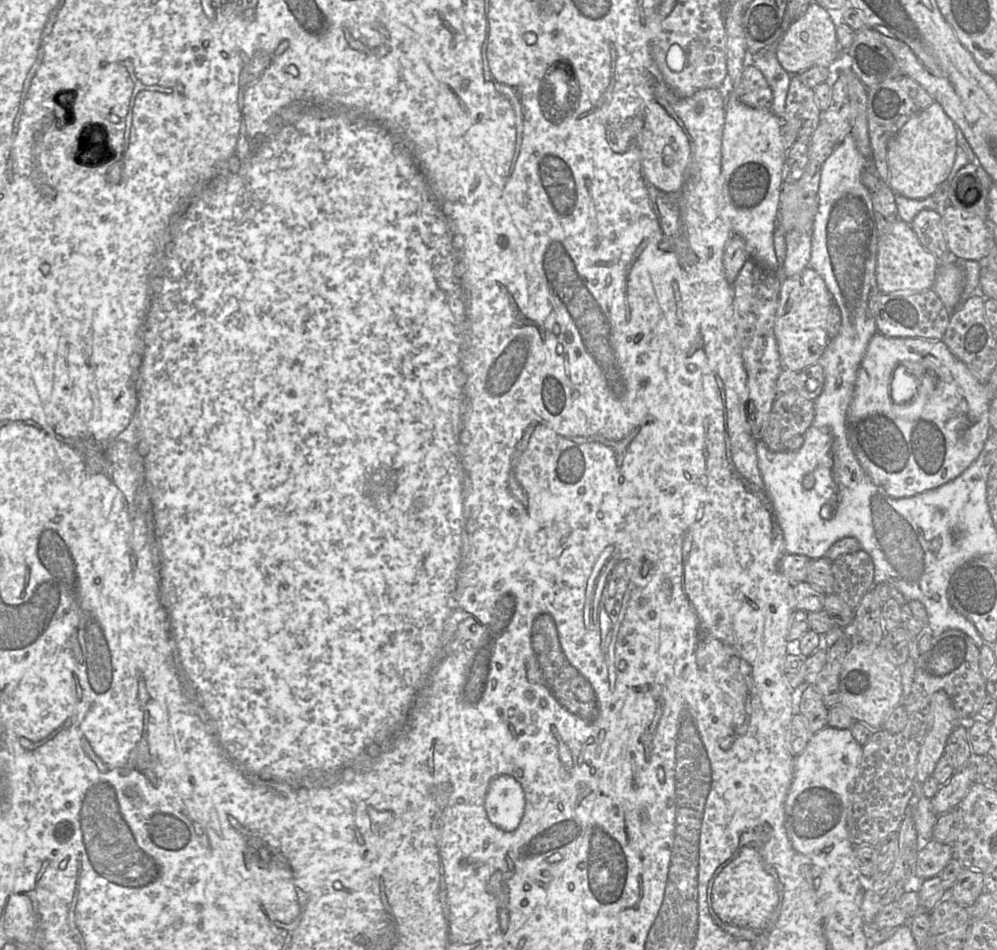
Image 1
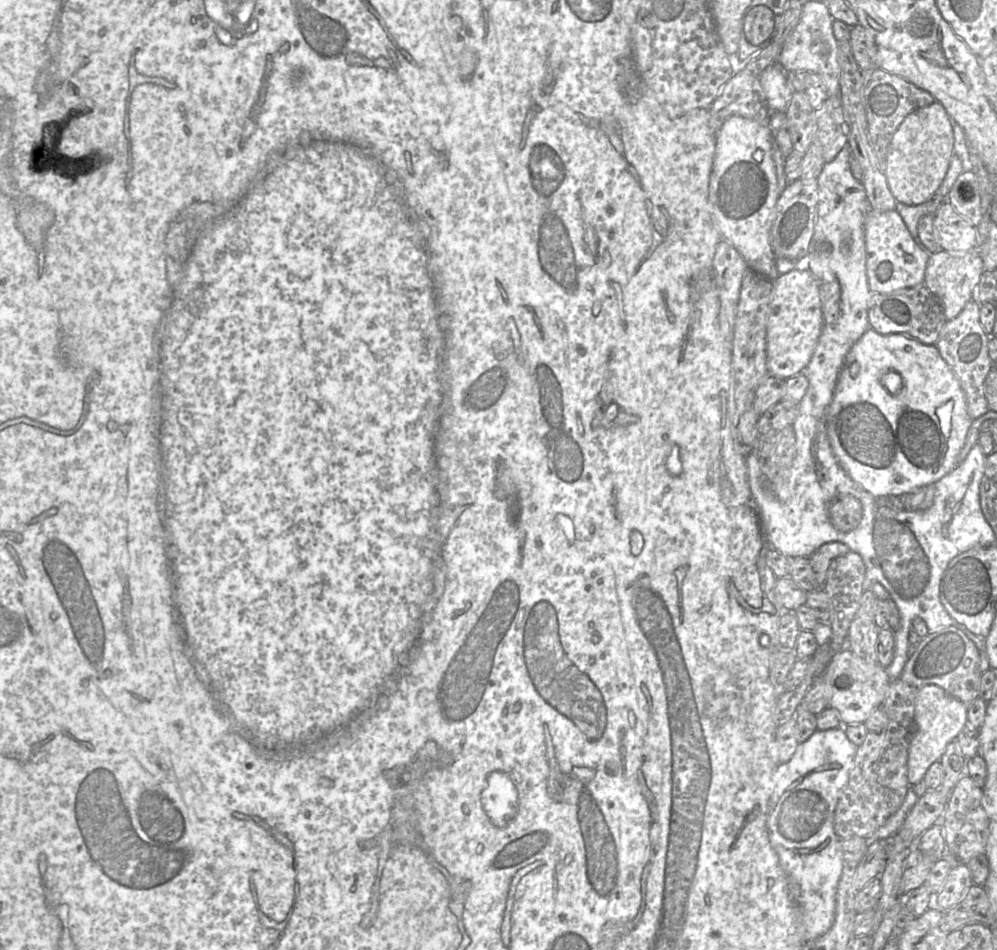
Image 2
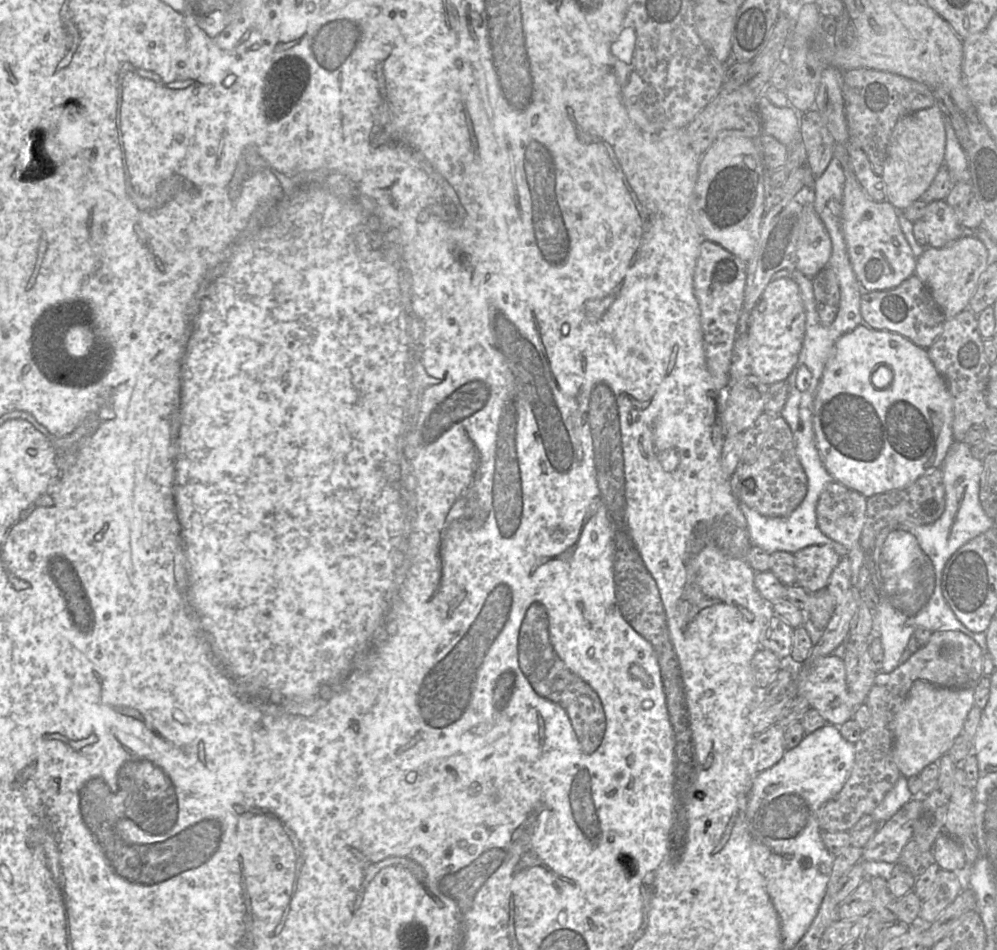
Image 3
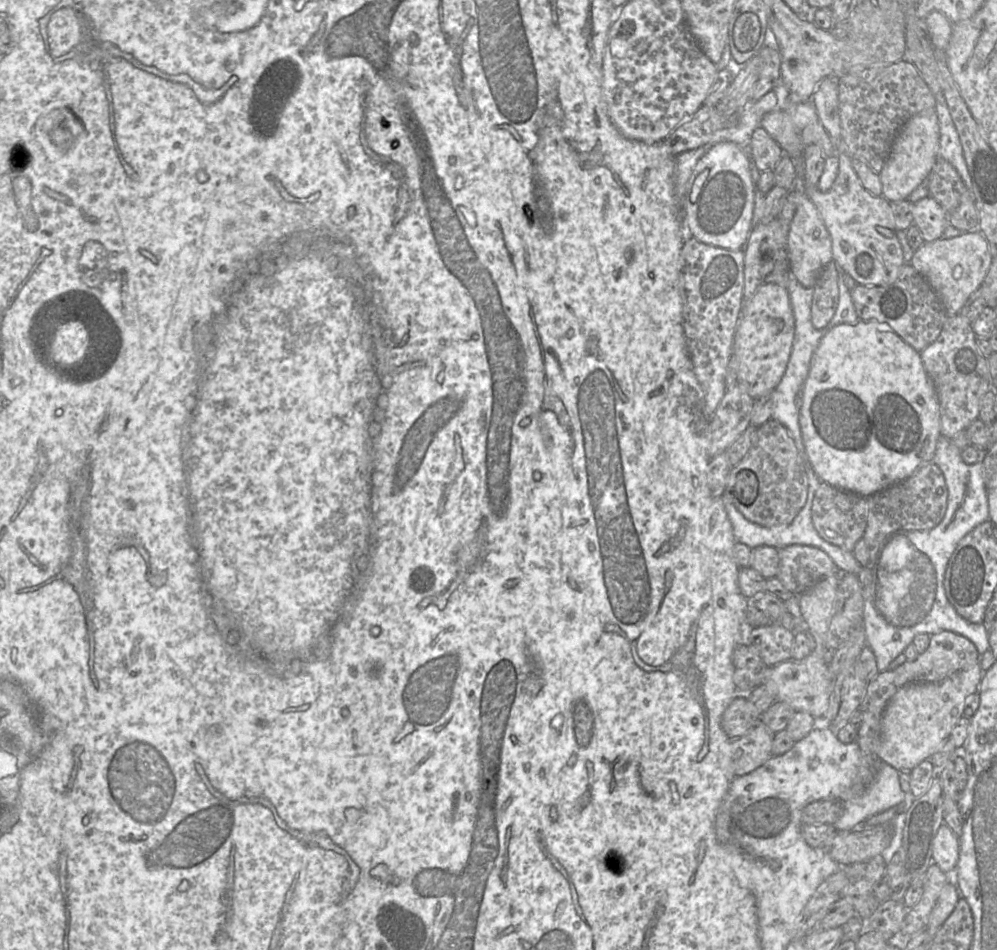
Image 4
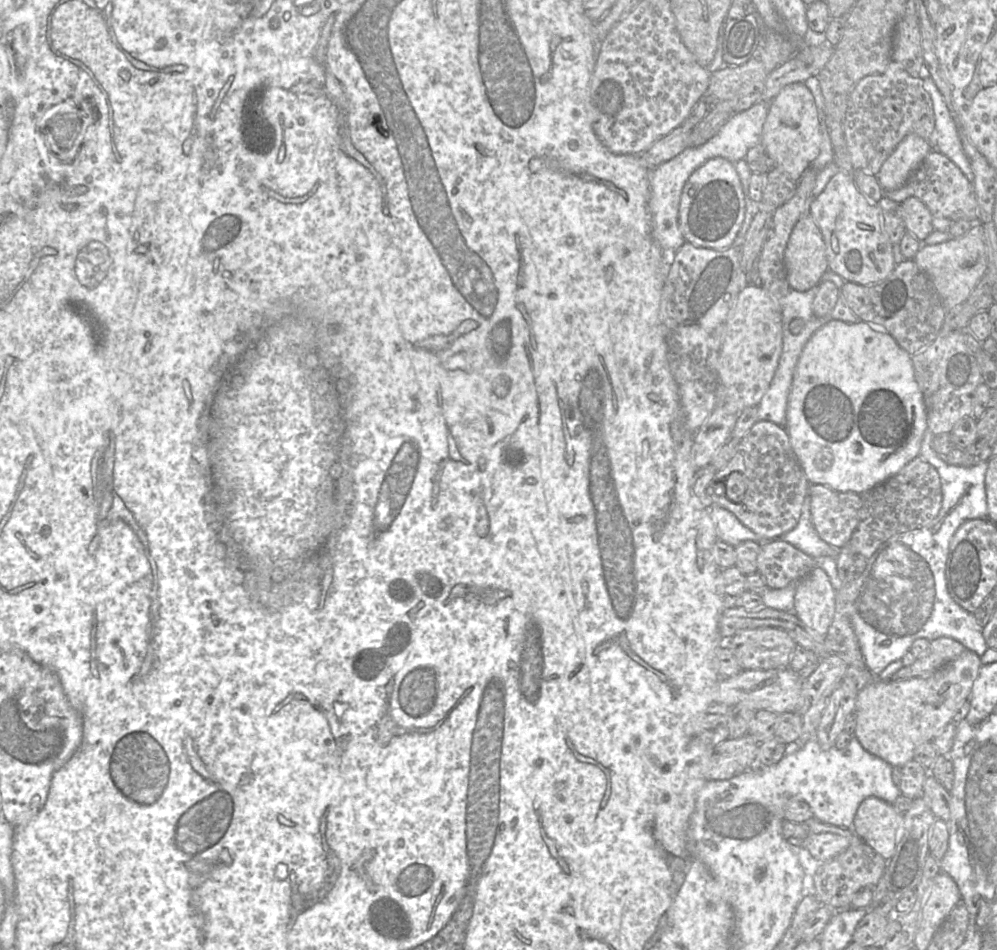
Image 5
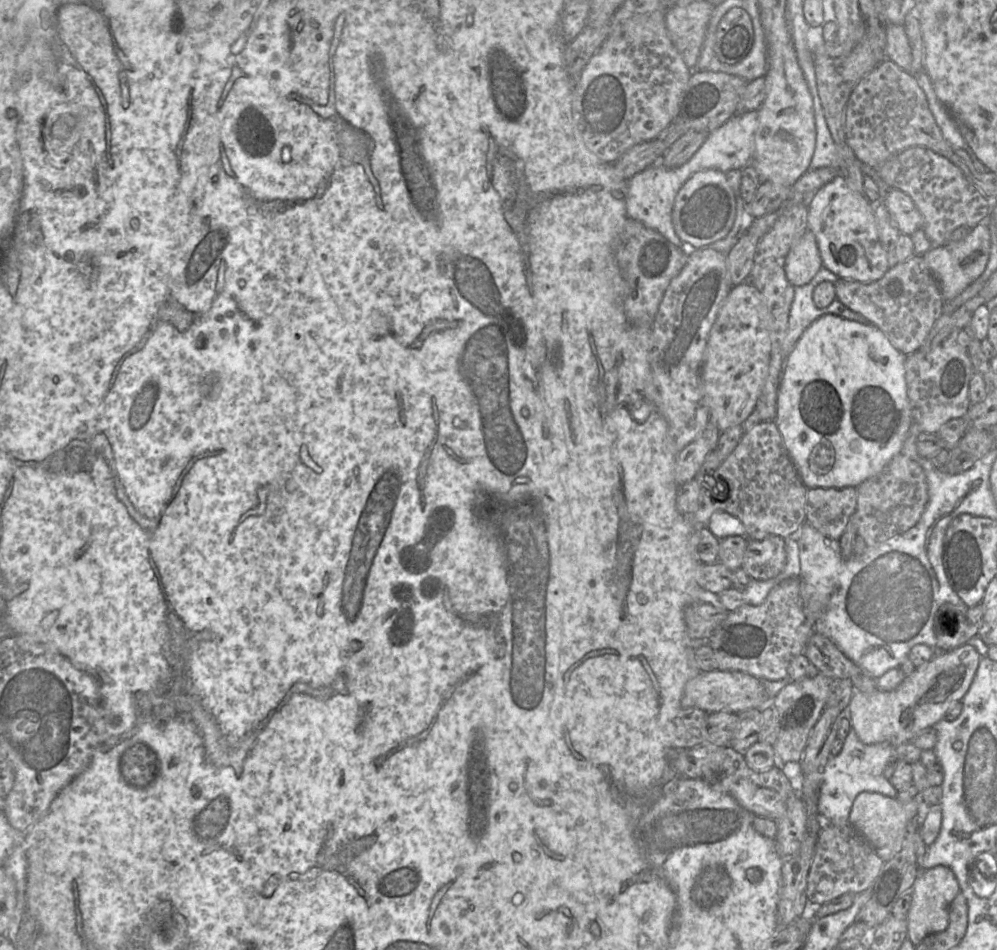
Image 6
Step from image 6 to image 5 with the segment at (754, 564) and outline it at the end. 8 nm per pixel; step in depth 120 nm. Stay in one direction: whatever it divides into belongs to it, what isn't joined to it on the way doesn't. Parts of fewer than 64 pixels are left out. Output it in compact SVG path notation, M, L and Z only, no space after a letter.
M775 539L758 543L761 545L761 551L757 557L757 573L764 578L769 588L782 589L791 583L798 583L816 567L815 558L788 542Z

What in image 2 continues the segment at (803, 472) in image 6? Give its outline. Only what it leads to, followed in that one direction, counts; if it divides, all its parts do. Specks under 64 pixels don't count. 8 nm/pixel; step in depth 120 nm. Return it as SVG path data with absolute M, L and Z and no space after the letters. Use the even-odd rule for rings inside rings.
M868 328L847 353L844 366L838 378L833 399L827 409L826 417L826 428L829 442L839 465L851 479L859 483L866 491L876 498L886 495L908 493L915 488L934 484L948 474L958 465L958 456L964 446L966 435L971 424L972 420L968 416L965 396L959 382L934 344L926 345L911 336L904 336L903 334L882 335L872 328ZM890 371L898 372L902 378L901 386L895 393L893 392L896 389L891 387L887 389L882 383L883 376Z

